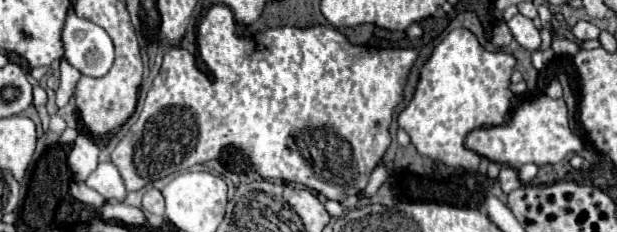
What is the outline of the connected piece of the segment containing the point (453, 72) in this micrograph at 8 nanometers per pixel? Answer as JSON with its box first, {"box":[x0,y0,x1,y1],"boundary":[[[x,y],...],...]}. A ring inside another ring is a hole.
{"box":[397,28,517,170],"boundary":[[[455,28],[425,60],[409,104],[399,112],[397,124],[409,134],[421,156],[453,168],[477,170],[479,156],[465,148],[465,136],[481,126],[499,126],[511,110],[509,78],[517,58],[505,50],[487,50],[467,28]]]}

